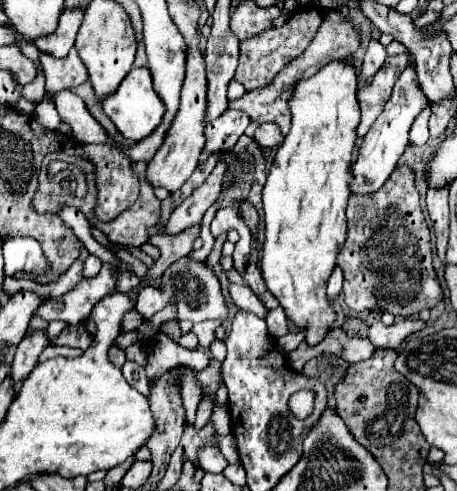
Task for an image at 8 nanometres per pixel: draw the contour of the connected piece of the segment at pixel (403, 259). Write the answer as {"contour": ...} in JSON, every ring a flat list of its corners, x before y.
{"contour":[[398,165,390,179,374,193,354,193,350,197,350,205,346,211,348,217,348,239,344,247,338,251,338,267,344,271,344,297,346,305,352,311,388,311,398,317,418,315,424,307,432,309,436,303,440,303,440,285,434,279,436,273,432,267,428,267,428,255,432,255,430,249,430,229,426,225,422,207,420,207,420,193,416,189,414,171,408,165]]}

